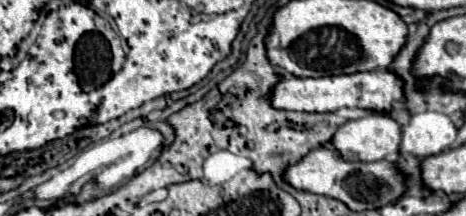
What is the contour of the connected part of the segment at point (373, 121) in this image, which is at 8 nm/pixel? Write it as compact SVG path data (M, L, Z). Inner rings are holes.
M369 114L345 122L335 132L333 144L345 160L375 162L395 158L401 146L401 124L385 114Z

